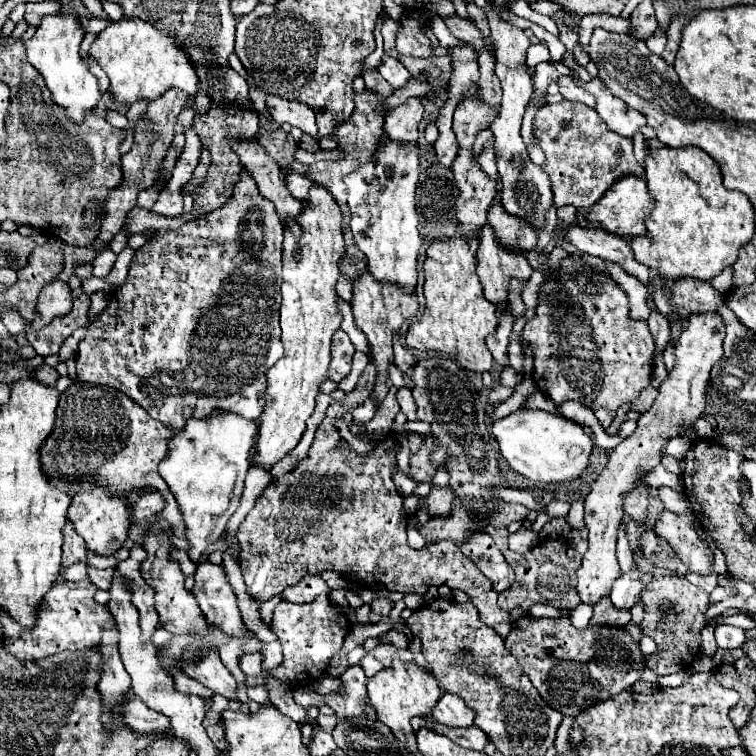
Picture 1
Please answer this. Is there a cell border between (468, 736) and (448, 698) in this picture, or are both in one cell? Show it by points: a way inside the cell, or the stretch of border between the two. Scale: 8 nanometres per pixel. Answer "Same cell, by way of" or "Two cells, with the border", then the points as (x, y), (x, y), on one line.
Two cells, with the border (431, 714), (439, 723), (449, 727), (470, 727), (474, 724)

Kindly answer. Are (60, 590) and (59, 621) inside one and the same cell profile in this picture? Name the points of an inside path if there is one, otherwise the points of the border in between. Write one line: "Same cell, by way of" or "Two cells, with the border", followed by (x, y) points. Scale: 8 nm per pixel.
Same cell, by way of (64, 616)

